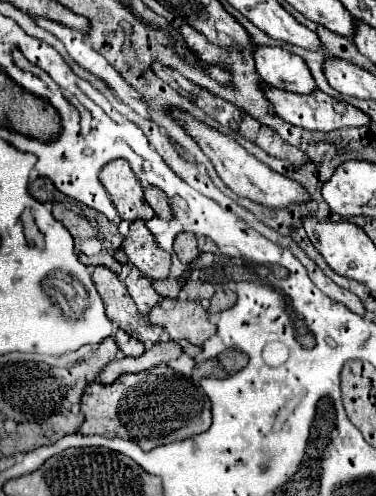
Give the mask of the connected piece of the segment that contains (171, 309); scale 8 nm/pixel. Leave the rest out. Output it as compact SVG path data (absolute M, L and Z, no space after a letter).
M160 299L154 311L148 313L148 321L164 327L176 343L190 341L192 345L202 345L216 333L216 325L210 321L208 311L196 301Z

